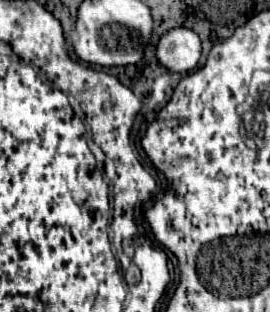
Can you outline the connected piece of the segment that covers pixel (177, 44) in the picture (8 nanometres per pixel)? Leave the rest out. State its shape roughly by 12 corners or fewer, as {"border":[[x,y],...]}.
{"border":[[186,27],[162,35],[156,55],[176,73],[192,71],[202,39]]}

